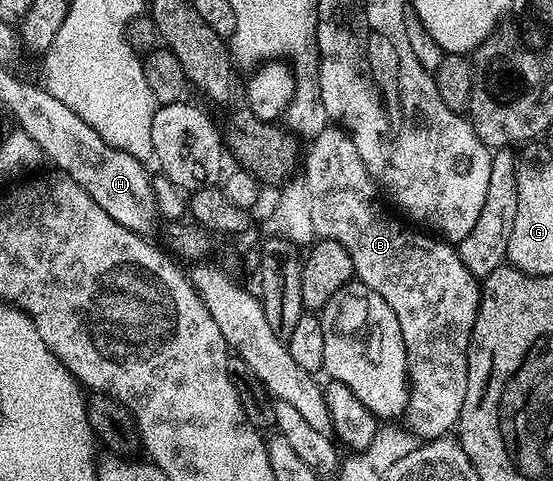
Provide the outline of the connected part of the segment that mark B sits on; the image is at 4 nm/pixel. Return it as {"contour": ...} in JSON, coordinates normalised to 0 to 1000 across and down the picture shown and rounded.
{"contour":[[[615,262],[584,266],[575,281],[562,285],[559,299],[564,301],[559,308],[555,301],[546,341],[546,358],[550,349],[557,364],[546,383],[553,393],[561,453],[568,459],[568,478],[577,497],[608,499],[626,516],[637,538],[642,580],[676,603],[676,611],[689,615],[698,636],[712,644],[712,661],[720,661],[727,711],[738,738],[734,890],[761,917],[794,915],[808,909],[830,877],[830,854],[843,817],[844,728],[866,644],[870,593],[863,576],[843,561],[830,522],[816,505],[765,480],[743,482],[712,451],[694,443],[693,428],[680,424],[684,385],[678,374],[658,374],[662,345],[655,333],[644,333],[647,304],[629,308],[633,289]]]}

